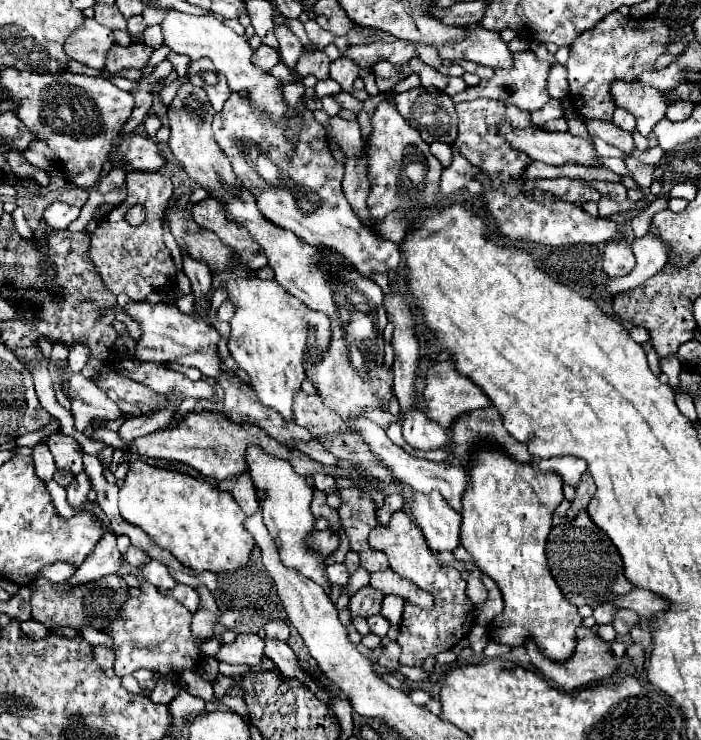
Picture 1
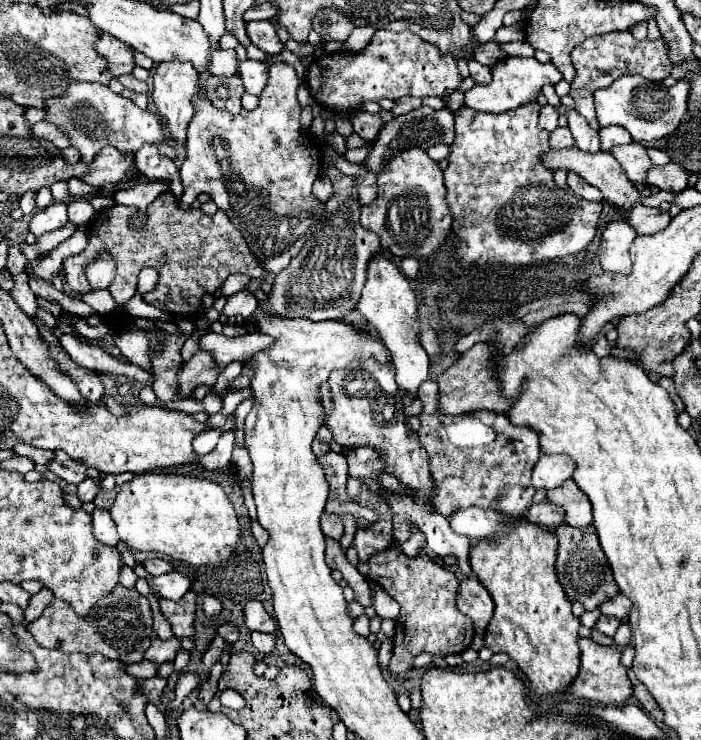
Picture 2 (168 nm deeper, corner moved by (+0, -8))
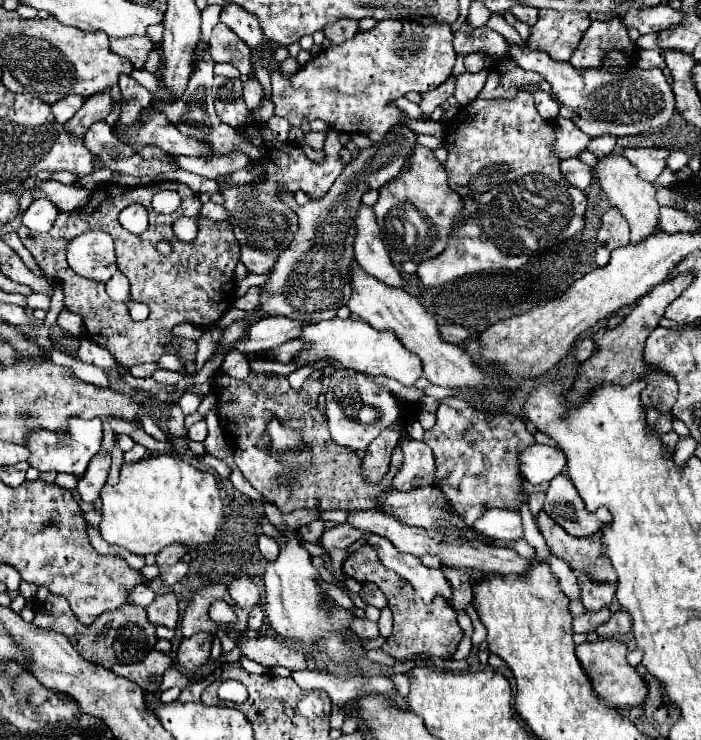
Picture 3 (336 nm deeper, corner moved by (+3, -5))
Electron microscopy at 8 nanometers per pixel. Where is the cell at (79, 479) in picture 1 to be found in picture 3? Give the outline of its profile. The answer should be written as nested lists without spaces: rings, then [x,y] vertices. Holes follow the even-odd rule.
[[[99,453],[99,455],[95,455],[95,459],[91,459],[85,475],[77,483],[77,491],[83,501],[93,503],[99,497],[99,493],[105,485],[109,467],[111,467],[111,457],[105,457]]]

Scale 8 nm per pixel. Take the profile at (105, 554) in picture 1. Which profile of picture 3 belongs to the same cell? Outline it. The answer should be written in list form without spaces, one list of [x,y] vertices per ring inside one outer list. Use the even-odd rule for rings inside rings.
[[[139,585],[139,587],[133,587],[129,591],[129,601],[133,605],[141,605],[141,607],[147,607],[155,597],[157,595],[155,595],[155,591],[149,585]]]

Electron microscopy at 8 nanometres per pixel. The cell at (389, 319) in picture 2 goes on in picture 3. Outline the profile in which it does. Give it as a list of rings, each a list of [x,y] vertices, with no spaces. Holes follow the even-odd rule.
[[[367,205],[359,207],[355,225],[357,225],[357,237],[353,241],[353,247],[355,247],[355,261],[359,263],[359,267],[367,275],[379,279],[381,283],[403,289],[405,279],[391,263],[389,251],[381,241],[379,227],[375,223],[375,215],[373,215],[371,207],[367,207]]]

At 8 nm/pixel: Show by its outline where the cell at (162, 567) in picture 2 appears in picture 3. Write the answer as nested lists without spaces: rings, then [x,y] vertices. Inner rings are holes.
[[[171,545],[171,547],[163,549],[163,551],[157,555],[157,565],[159,565],[159,567],[161,567],[161,565],[173,565],[173,563],[177,563],[185,553],[187,553],[187,547],[183,547],[183,545]]]

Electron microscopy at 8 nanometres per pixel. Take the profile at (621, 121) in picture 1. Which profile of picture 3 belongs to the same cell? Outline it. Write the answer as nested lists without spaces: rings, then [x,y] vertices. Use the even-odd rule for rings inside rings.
[[[603,135],[599,139],[591,139],[591,143],[587,145],[587,149],[599,157],[599,155],[607,155],[615,149],[615,143],[617,143],[617,137],[615,135]]]

